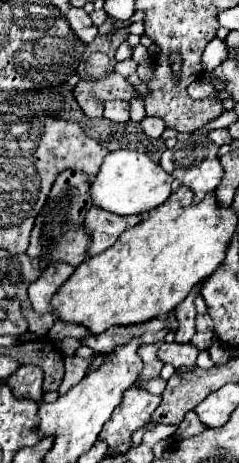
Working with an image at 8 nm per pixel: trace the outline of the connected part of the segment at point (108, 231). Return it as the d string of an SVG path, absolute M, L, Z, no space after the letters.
M93 205L85 217L85 229L91 233L91 239L93 239L89 255L93 257L93 255L99 255L101 251L109 249L123 231L135 227L137 223L141 223L141 219L143 219L141 215L121 217L121 215L103 211Z

